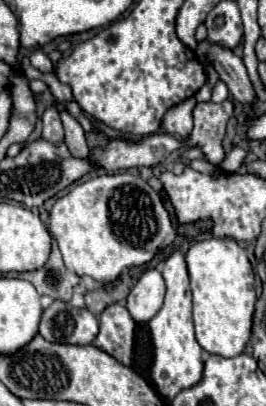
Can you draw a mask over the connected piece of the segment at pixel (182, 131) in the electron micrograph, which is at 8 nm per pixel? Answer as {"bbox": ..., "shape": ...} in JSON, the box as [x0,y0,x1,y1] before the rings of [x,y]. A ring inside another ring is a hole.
{"bbox":[162,97,196,137],"shape":[[[188,97],[178,105],[170,107],[162,117],[162,129],[176,133],[180,137],[188,137],[192,131],[192,109],[196,105],[196,97]]]}

